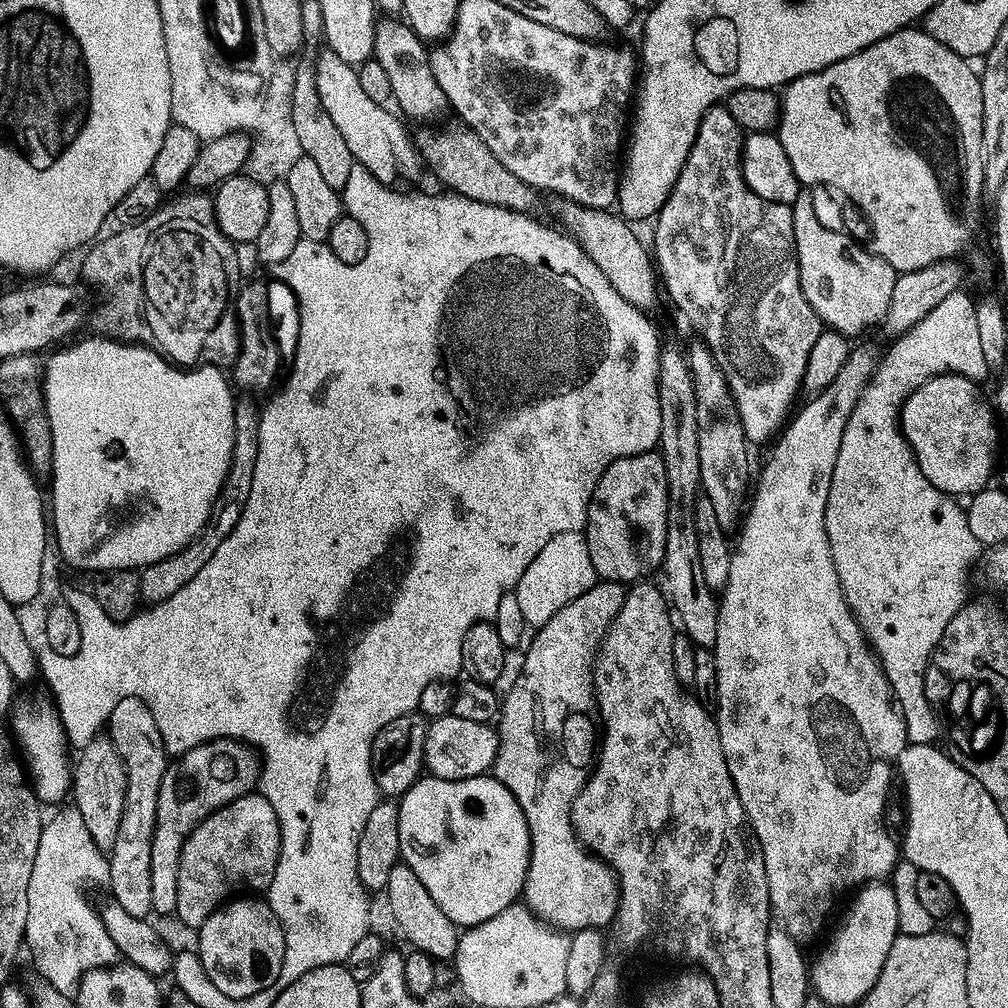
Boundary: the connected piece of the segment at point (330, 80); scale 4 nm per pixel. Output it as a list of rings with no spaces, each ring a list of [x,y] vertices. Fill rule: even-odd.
[[[327,50],[321,52],[321,56],[314,60],[316,69],[314,82],[318,90],[318,98],[322,98],[322,106],[326,106],[326,114],[330,114],[334,126],[338,126],[346,146],[350,146],[353,161],[361,164],[366,170],[370,170],[370,174],[374,178],[378,178],[378,182],[389,186],[395,185],[397,183],[395,180],[414,179],[419,172],[422,172],[422,161],[413,137],[410,132],[408,136],[407,130],[404,129],[405,121],[395,111],[387,112],[389,109],[385,105],[370,102],[370,97],[365,94],[362,85],[358,82],[358,74],[353,65],[342,62],[342,58],[338,58],[338,54]]]

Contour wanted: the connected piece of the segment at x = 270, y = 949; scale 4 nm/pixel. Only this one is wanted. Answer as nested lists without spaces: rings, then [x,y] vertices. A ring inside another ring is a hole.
[[[236,899],[217,908],[198,929],[199,955],[211,982],[223,994],[230,994],[232,1000],[241,1000],[250,994],[267,992],[280,977],[284,961],[284,928],[272,907],[263,899]]]

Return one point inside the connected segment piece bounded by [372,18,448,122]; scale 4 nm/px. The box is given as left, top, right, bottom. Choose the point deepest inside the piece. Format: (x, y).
(404, 56)

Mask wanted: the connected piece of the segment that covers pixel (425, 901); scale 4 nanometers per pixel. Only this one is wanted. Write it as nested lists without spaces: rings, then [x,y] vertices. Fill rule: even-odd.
[[[398,862],[390,870],[386,895],[388,895],[388,908],[392,911],[392,916],[396,919],[401,934],[412,943],[411,947],[415,951],[425,952],[437,962],[448,962],[455,957],[456,947],[460,941],[458,926],[450,922],[446,914],[442,914],[438,902],[430,898],[430,890],[422,886],[418,874],[414,874],[414,870],[410,870],[408,864]]]

